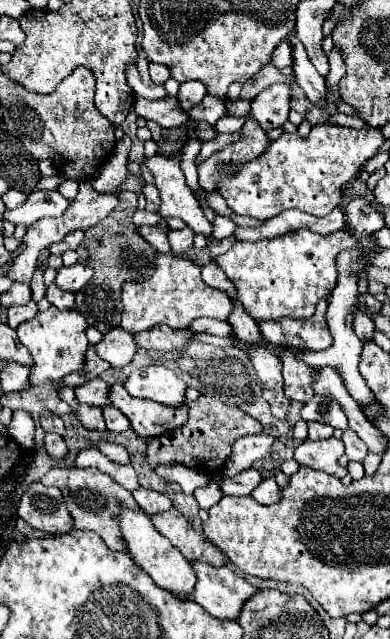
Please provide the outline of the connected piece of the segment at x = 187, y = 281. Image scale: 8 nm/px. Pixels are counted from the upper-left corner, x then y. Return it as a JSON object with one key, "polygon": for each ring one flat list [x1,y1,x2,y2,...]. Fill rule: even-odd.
{"polygon":[[159,254,157,256,155,274,151,280,125,282,125,286,141,290,139,296,131,296,135,302,125,300,125,304,129,308,123,310,125,314,121,320,121,326,125,326,125,330,129,330,133,334,149,330,155,324,167,324,175,330,181,330,181,328,187,328,199,316,227,320,227,316,233,308,231,300,229,300,229,296,225,296,225,292,219,292,201,280,201,270,193,262,179,260,173,254]]}

